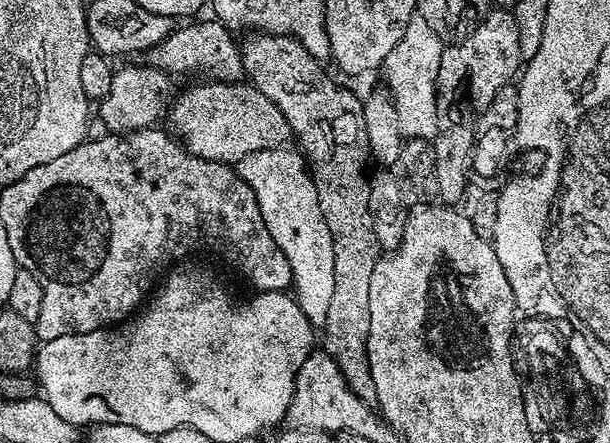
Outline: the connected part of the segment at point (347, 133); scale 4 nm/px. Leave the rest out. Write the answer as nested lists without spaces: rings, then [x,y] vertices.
[[[252,34],[251,39],[242,40],[243,70],[246,78],[281,113],[285,113],[285,121],[289,121],[294,142],[299,142],[303,150],[302,158],[307,158],[309,179],[313,184],[315,202],[325,217],[327,233],[333,241],[333,301],[329,301],[329,317],[325,317],[325,325],[321,328],[321,347],[329,357],[337,363],[349,389],[368,404],[376,402],[373,373],[367,360],[367,338],[369,337],[369,280],[373,277],[373,269],[381,258],[381,248],[377,241],[377,233],[373,233],[373,217],[369,213],[369,170],[367,163],[372,162],[369,133],[365,133],[365,113],[363,99],[355,96],[347,87],[334,83],[323,72],[324,64],[308,53],[303,45],[287,35]]]

